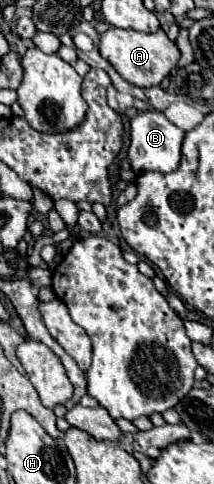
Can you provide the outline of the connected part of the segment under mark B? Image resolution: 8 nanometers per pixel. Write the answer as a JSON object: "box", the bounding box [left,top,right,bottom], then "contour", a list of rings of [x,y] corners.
{"box":[128,110,184,174],"contour":[[[148,110],[140,112],[132,118],[130,122],[132,132],[130,132],[130,148],[128,148],[128,158],[132,162],[134,174],[144,174],[144,172],[174,172],[180,166],[180,146],[184,140],[184,130],[174,126],[162,112]]]}

